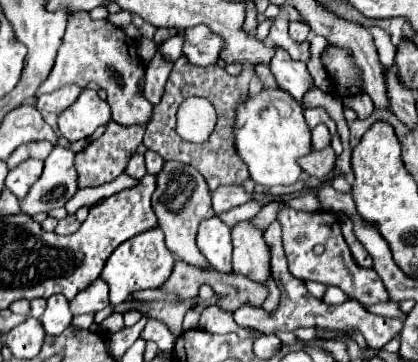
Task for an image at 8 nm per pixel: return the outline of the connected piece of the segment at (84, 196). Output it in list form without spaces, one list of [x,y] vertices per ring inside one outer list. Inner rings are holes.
[[[122,173],[118,179],[114,179],[106,185],[98,185],[98,187],[90,187],[90,189],[78,189],[78,193],[66,203],[66,209],[68,209],[70,215],[74,215],[78,207],[82,207],[82,205],[90,207],[90,205],[102,201],[104,197],[114,195],[114,193],[118,193],[122,189],[128,189],[128,187],[134,187],[134,185],[136,185],[136,181],[132,177],[128,177],[126,173]]]

